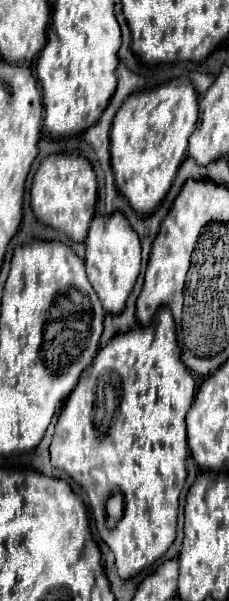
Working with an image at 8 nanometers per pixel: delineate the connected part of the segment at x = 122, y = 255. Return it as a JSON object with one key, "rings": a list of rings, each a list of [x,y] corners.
{"rings":[[[114,211],[112,215],[96,215],[92,219],[84,245],[86,245],[86,259],[84,259],[86,273],[102,301],[104,311],[120,313],[140,273],[140,241],[136,231],[128,223],[126,215],[120,211]]]}

